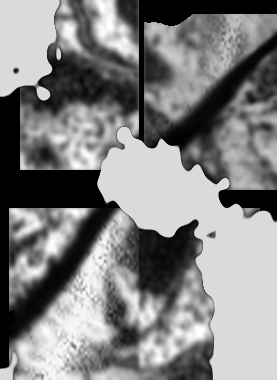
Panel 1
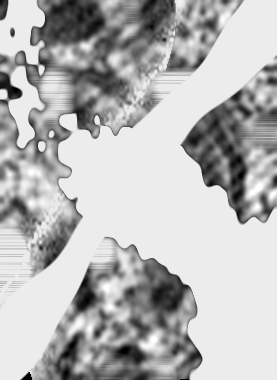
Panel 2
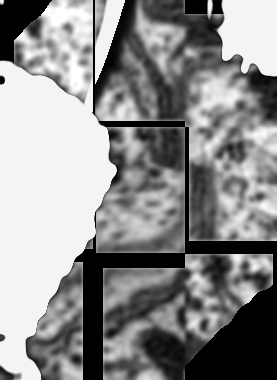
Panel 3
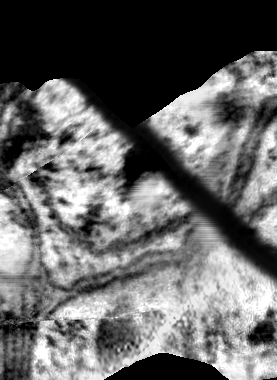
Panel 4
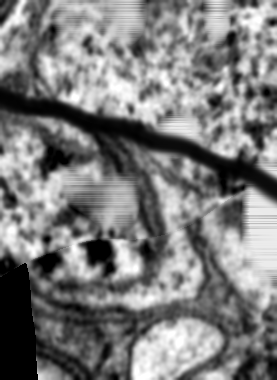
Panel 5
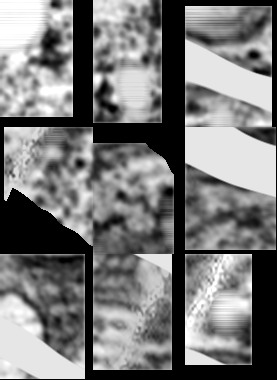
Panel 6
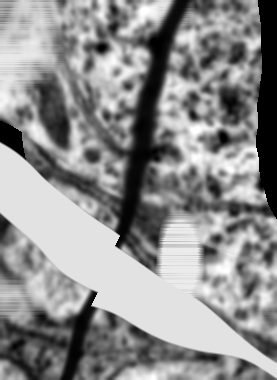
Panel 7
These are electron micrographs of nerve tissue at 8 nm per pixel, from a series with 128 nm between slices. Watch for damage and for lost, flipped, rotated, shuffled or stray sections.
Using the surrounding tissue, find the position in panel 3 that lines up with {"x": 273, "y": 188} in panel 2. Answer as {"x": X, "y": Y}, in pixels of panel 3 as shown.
{"x": 199, "y": 289}

